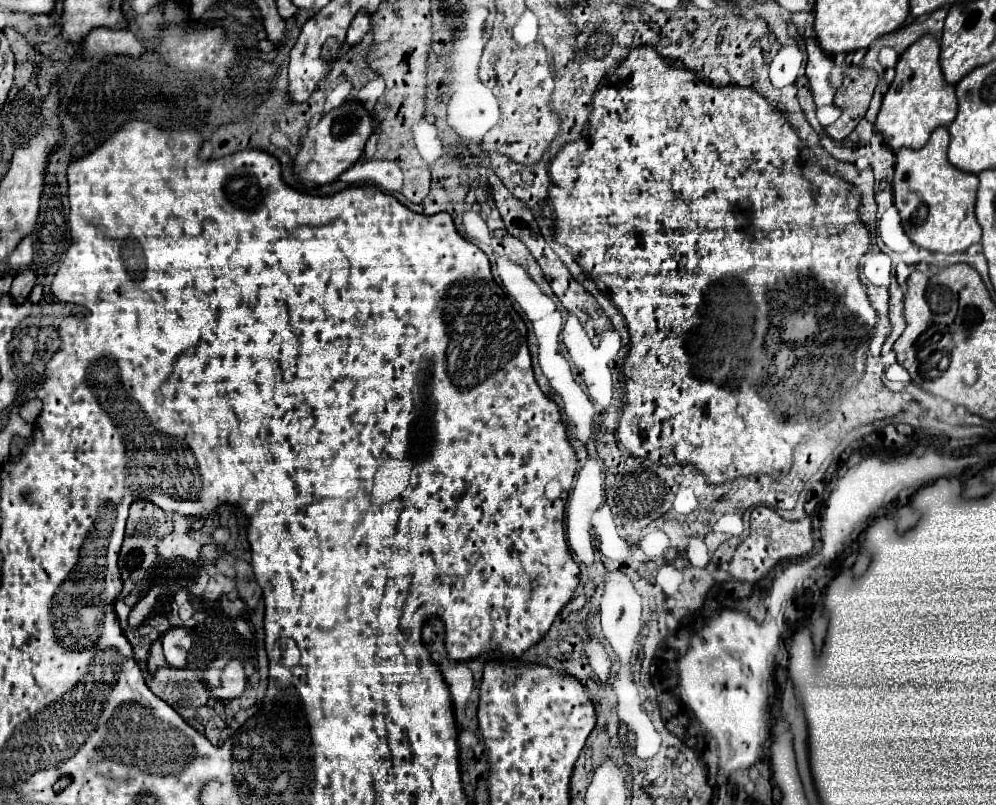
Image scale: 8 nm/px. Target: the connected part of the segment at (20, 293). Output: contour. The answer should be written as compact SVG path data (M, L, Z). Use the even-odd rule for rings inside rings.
M28 268L28 270L20 270L16 272L14 276L14 282L12 282L12 288L10 288L10 296L16 304L24 304L24 300L28 298L32 286L34 286L34 268Z

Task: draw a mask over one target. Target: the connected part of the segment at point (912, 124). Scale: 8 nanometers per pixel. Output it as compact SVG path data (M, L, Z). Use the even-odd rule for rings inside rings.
M934 34L920 36L896 64L896 78L884 94L882 108L876 120L878 130L884 136L884 142L896 152L900 148L920 148L928 142L930 134L938 126L950 126L958 112L956 90L946 82L940 62L940 44Z

